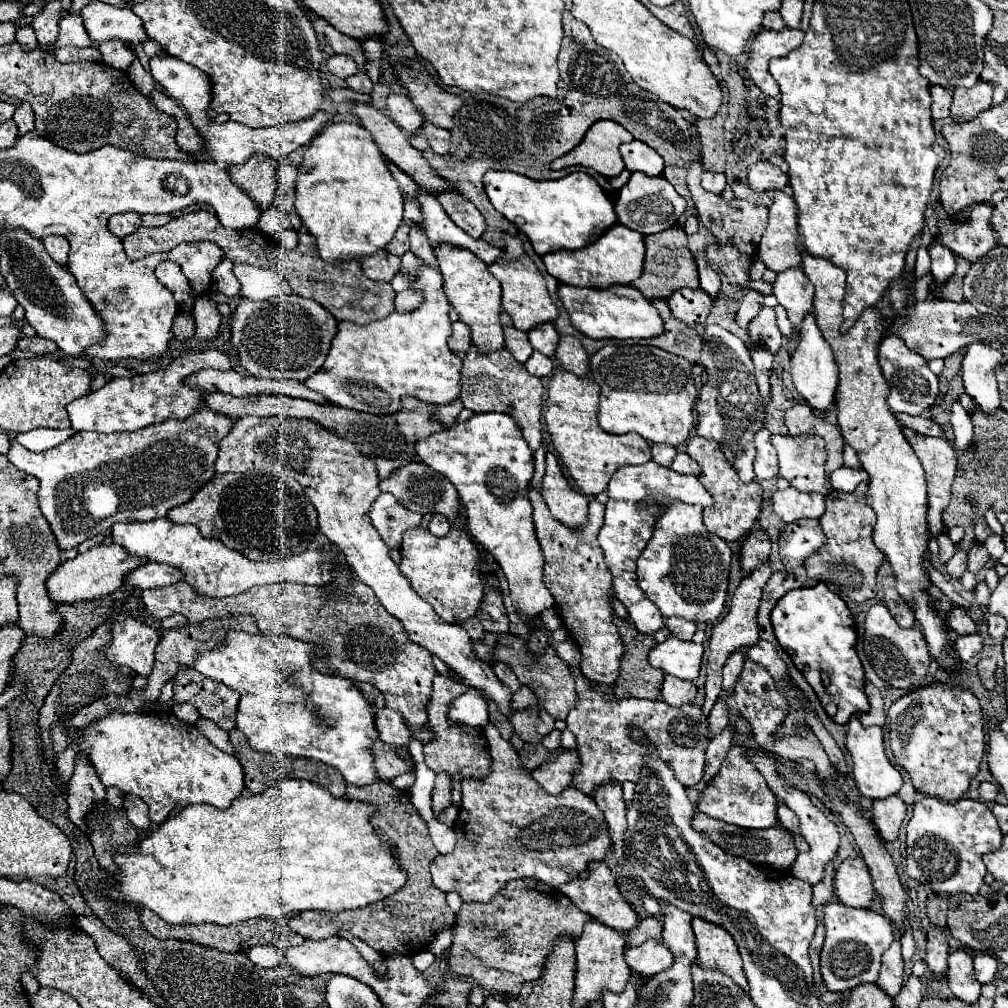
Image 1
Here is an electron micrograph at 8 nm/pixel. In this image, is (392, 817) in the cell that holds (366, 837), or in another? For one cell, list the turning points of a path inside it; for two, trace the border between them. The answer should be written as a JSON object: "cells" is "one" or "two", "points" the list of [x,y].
{"cells":"two","points":[[396,850],[393,844],[379,837],[379,834],[373,827],[372,820],[378,813],[377,806],[372,803],[366,803]]}

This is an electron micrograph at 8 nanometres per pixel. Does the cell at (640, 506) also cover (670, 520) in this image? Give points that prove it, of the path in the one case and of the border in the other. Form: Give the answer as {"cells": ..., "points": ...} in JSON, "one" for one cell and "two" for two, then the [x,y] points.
{"cells":"two","points":[[643,551],[651,540],[657,521],[661,518],[662,510],[666,506],[675,501],[682,501],[689,505],[699,504],[704,508]]}

